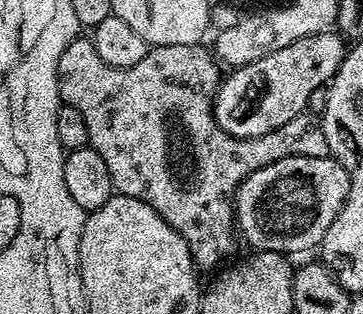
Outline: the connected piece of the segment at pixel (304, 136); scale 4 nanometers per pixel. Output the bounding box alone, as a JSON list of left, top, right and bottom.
[56,37,330,272]

